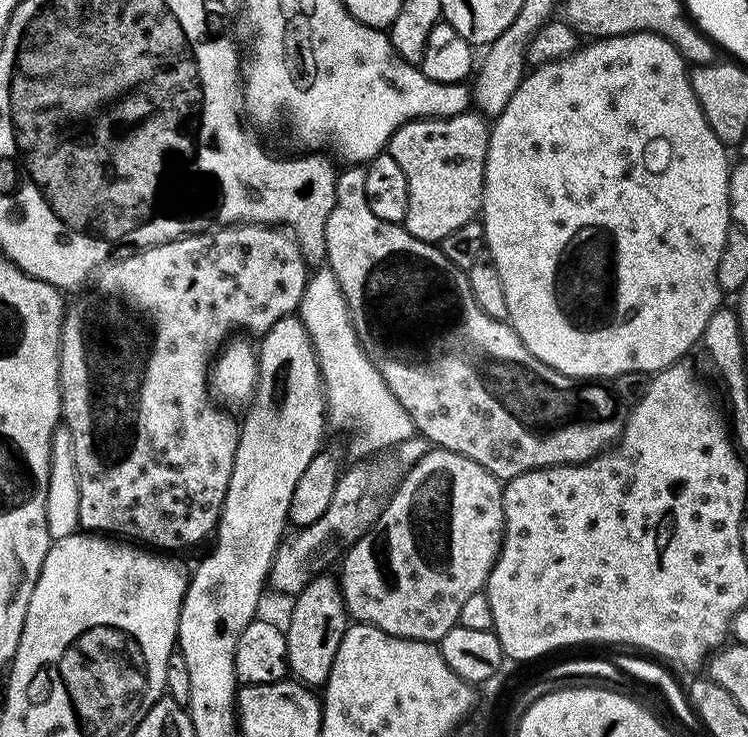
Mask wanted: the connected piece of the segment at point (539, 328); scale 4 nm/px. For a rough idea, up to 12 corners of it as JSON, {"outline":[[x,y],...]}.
{"outline":[[653,32],[495,117],[526,350],[655,374],[722,306],[729,149]]}

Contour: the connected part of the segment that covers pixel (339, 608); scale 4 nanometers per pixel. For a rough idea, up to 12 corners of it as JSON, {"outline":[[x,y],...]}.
{"outline":[[339,583],[295,593],[284,633],[291,679],[328,683],[350,623]]}

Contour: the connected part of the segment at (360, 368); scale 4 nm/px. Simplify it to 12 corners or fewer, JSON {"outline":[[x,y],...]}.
{"outline":[[326,266],[298,309],[328,422],[356,428],[357,457],[417,435],[361,350]]}

